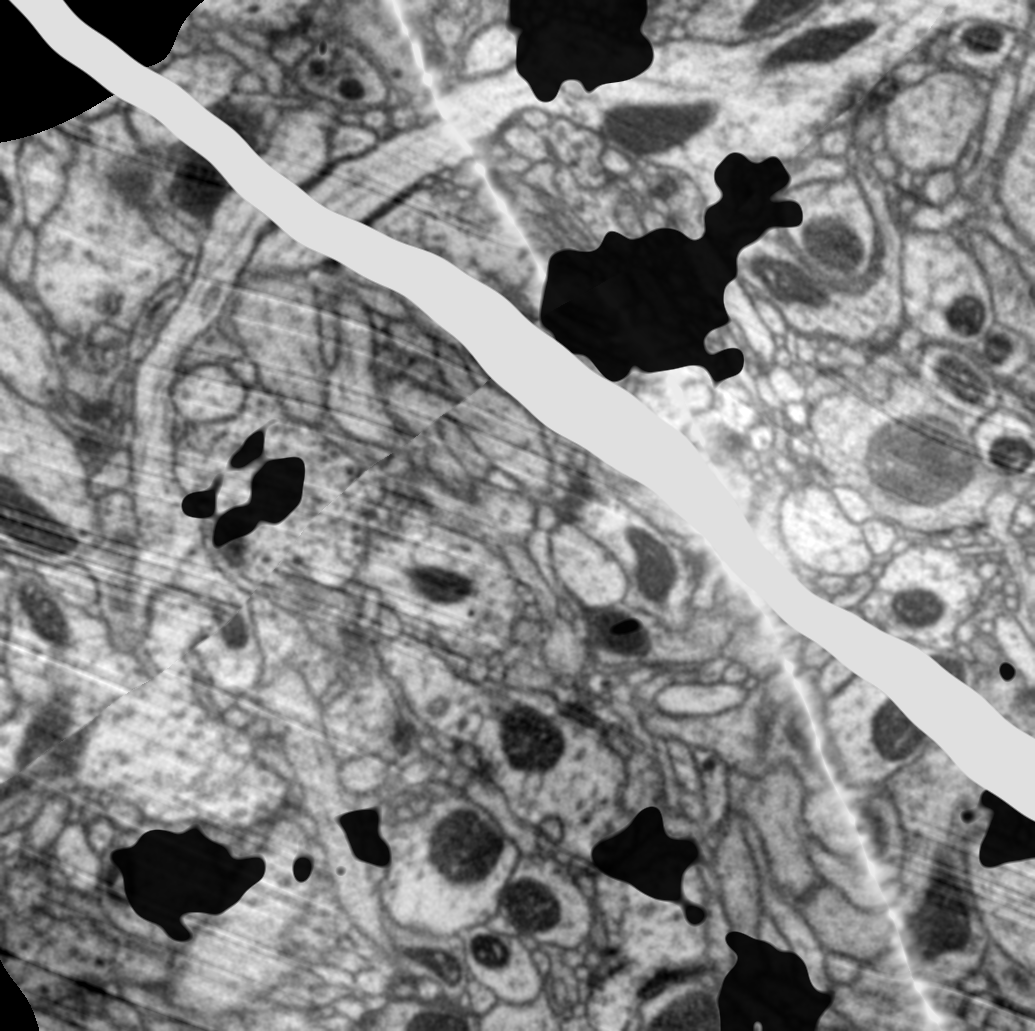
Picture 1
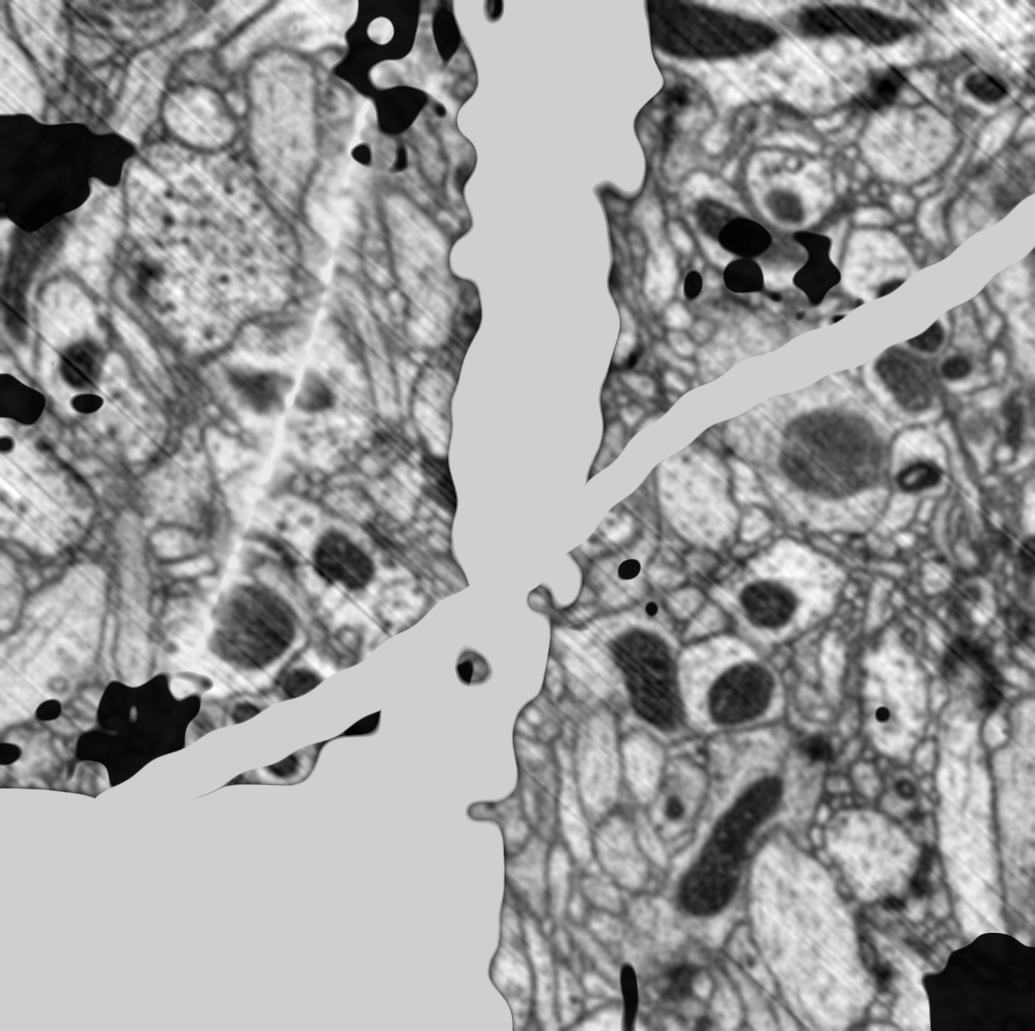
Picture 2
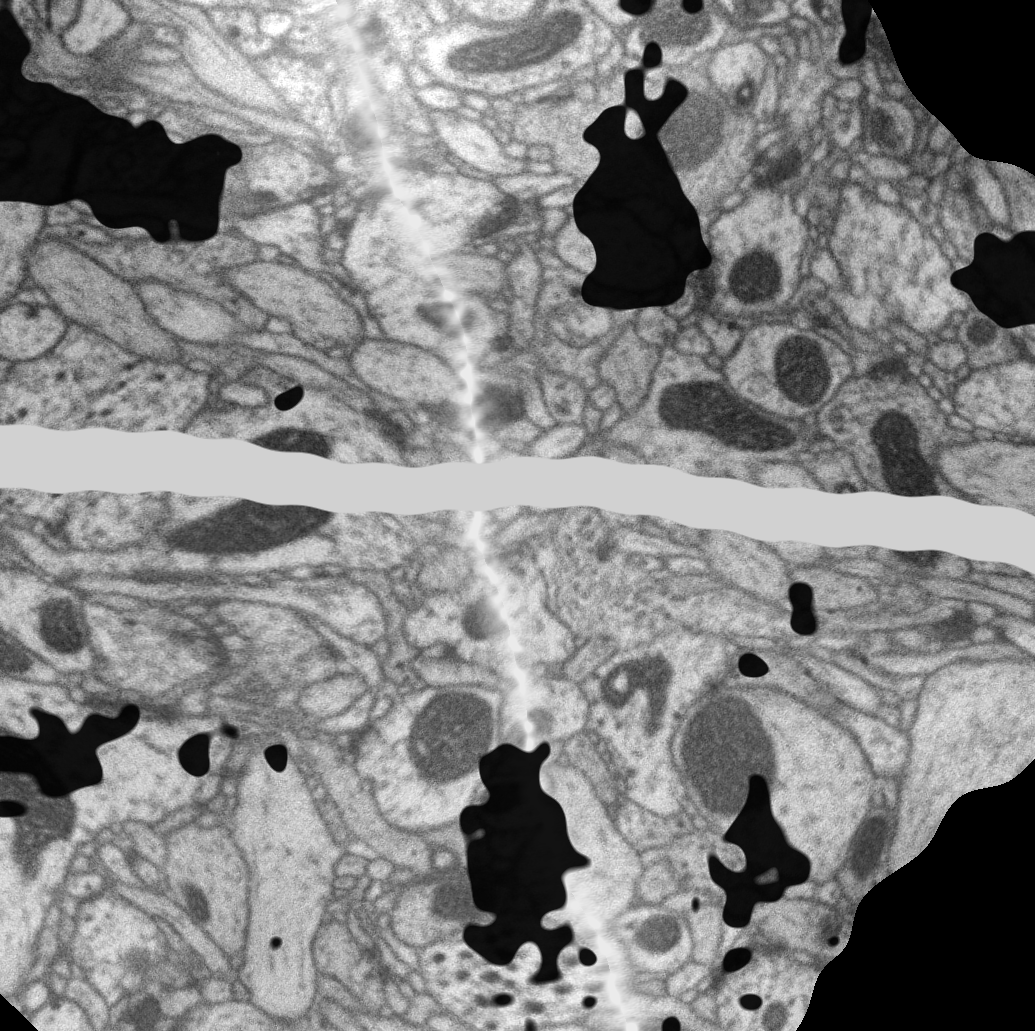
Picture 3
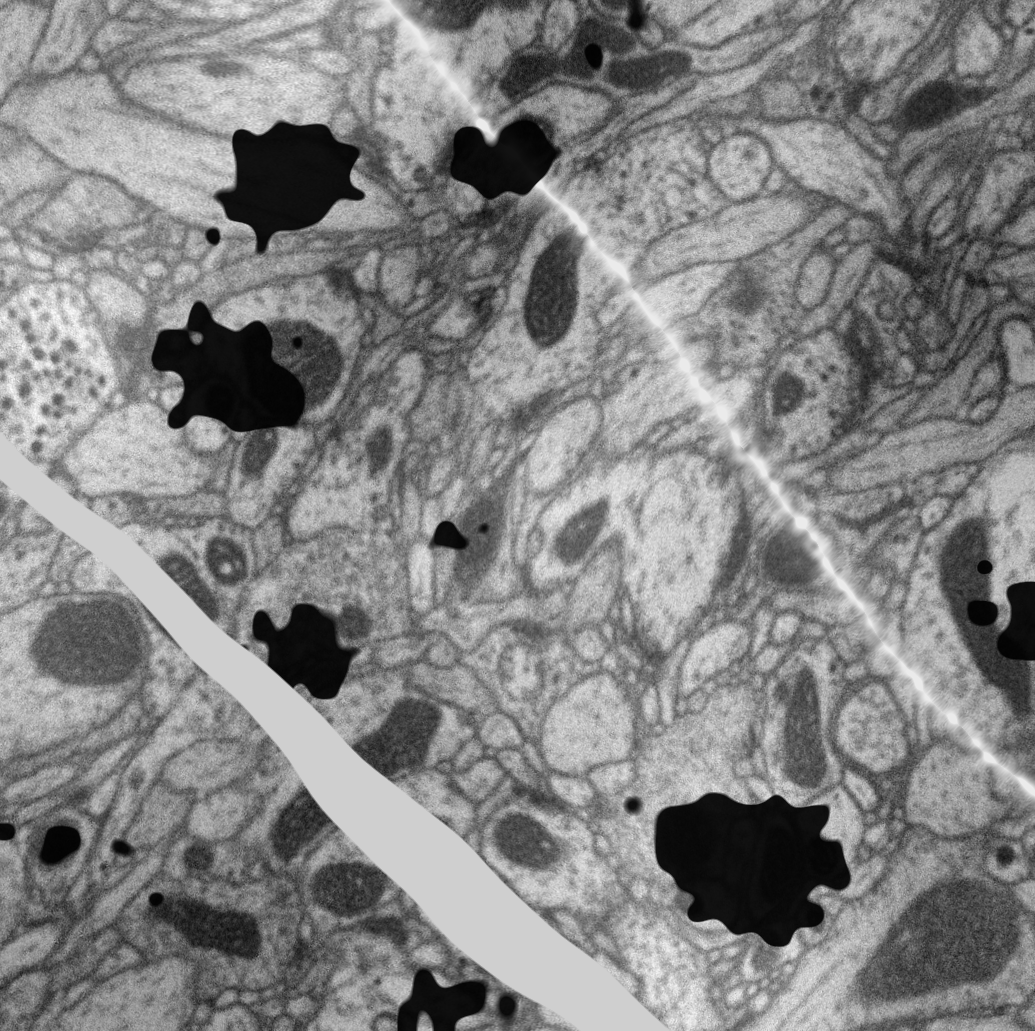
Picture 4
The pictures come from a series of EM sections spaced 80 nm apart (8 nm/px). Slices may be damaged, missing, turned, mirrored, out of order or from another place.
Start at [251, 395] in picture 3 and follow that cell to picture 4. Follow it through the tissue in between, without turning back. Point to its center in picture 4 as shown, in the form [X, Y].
[609, 314]

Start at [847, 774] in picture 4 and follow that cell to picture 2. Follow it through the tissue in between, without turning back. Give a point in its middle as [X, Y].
[874, 215]

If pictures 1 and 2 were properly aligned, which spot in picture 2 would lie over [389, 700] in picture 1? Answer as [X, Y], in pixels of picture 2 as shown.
[205, 488]

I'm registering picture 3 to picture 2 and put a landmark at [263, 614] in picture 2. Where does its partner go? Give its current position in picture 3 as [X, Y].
[458, 710]

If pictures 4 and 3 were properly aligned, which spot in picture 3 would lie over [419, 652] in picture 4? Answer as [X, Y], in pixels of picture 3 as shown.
[609, 423]

